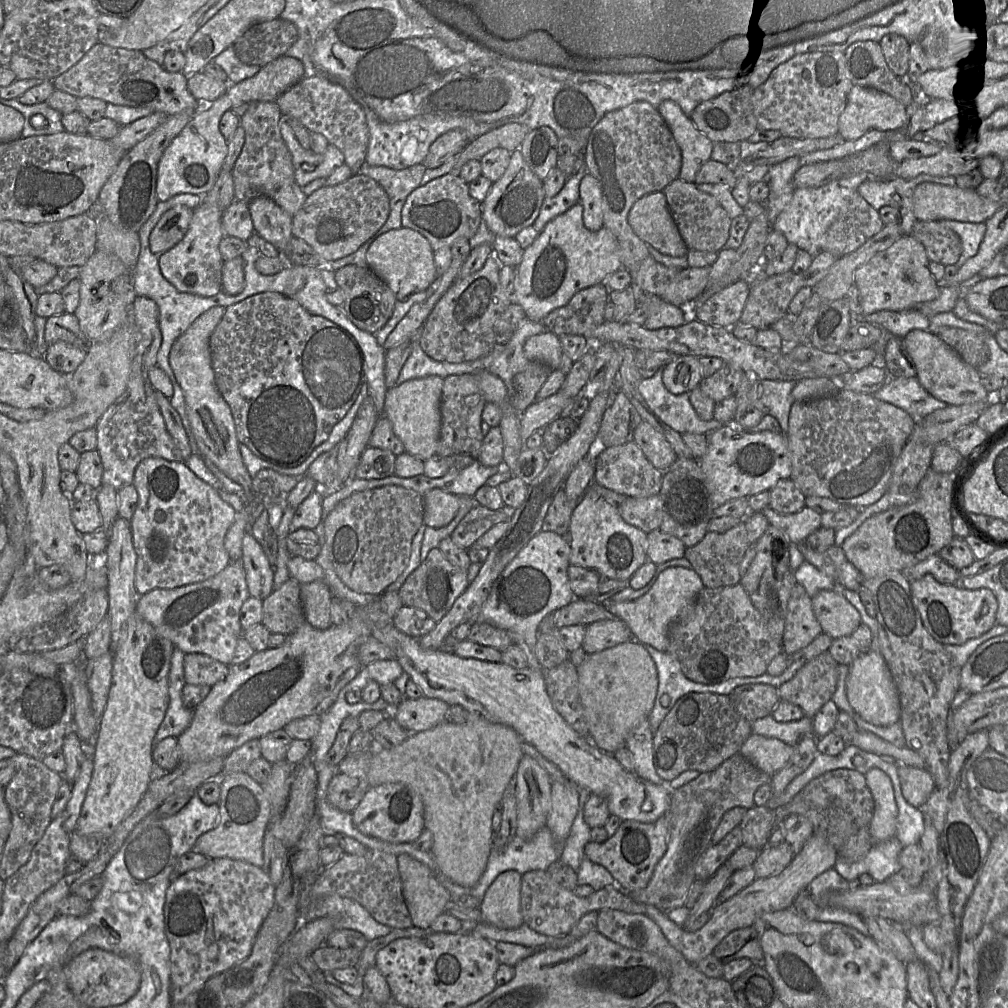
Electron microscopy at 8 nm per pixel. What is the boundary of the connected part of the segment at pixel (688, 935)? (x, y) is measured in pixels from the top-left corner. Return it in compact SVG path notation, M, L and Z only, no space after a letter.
M813 834L802 850L796 854L791 864L780 874L768 878L756 878L749 886L734 897L718 903L707 923L695 932L689 932L671 921L666 913L652 905L646 905L645 913L654 921L669 943L691 964L695 964L713 953L715 947L731 932L753 926L764 914L791 908L796 896L806 890L821 873L835 866L836 850L821 836Z

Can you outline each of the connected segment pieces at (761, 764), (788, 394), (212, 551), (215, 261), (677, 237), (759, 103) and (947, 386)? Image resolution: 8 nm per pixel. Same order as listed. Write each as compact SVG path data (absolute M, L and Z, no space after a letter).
M753 732L739 752L753 765L770 776L783 768L793 753L794 746L779 739L765 737Z
M754 380L749 392L750 403L765 415L775 417L782 433L787 434L789 414L794 402L792 390L796 381Z
M146 458L138 464L133 484L138 491L138 503L130 527L137 555L135 588L138 596L154 589L173 589L205 581L231 563L224 539L234 523L236 511L222 500L216 488L198 478L185 461Z
M202 201L193 209L192 218L184 237L175 246L159 256L162 275L178 291L203 297L214 296L222 290L223 258L219 243L225 236L222 228L222 210Z
M662 191L638 199L628 213L628 223L645 244L657 251L672 257L686 256L688 247L670 214Z
M844 52L796 54L776 67L763 83L753 89L751 103L761 129L777 130L782 137L827 138L839 132L839 117L852 86Z
M915 329L903 337L903 343L914 362L917 379L935 398L953 406L984 401L991 403L991 394L981 384L978 370L966 363L953 348L936 335Z

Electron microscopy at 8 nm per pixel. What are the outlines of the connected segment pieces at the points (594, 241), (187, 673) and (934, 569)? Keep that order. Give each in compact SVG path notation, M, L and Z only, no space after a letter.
M580 202L573 205L566 212L549 221L539 232L534 242L523 250L520 264L515 268L515 287L513 302L519 304L526 318L540 322L547 314L556 308L569 303L572 296L584 288L604 283L609 274L622 268L620 249L617 239L605 226L598 231L591 231L583 224L583 207Z
M186 653L183 666L184 679L189 685L212 687L223 680L229 672L229 665L200 653Z
M938 554L932 555L917 564L903 570L902 574L910 582L930 575L945 585L959 584L959 570L945 562Z

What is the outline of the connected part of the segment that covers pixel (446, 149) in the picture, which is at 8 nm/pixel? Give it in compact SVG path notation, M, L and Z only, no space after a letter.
M463 130L447 131L431 144L422 163L426 169L439 167L449 158L461 152L468 142L469 139Z

